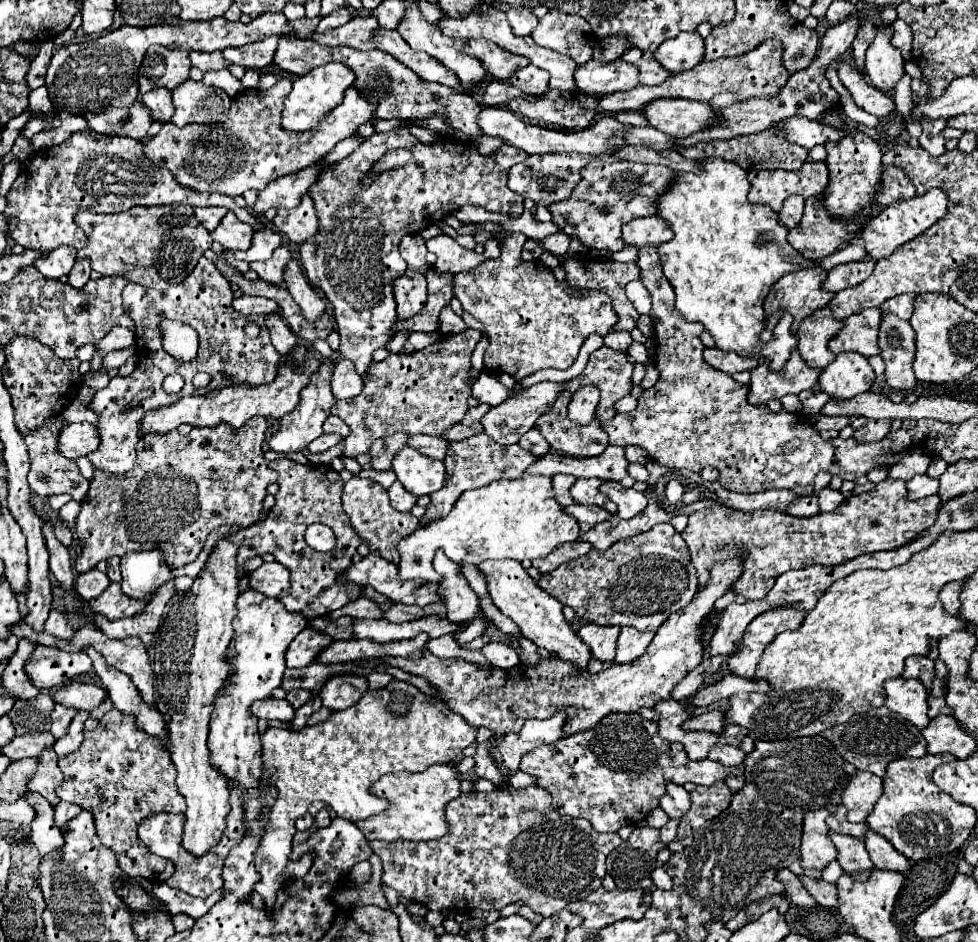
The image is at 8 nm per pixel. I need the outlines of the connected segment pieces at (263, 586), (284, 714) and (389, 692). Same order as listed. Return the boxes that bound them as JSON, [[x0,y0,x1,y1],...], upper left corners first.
[[248,563,290,597],[250,699,294,721],[254,679,476,913]]

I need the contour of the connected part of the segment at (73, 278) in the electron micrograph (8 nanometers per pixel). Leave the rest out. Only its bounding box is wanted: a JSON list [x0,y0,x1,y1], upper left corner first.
[68,259,92,289]

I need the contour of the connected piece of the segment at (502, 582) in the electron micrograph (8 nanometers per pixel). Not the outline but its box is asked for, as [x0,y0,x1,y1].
[478,559,592,671]

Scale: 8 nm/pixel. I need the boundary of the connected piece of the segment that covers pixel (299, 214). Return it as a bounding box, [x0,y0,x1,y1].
[274,195,318,243]

